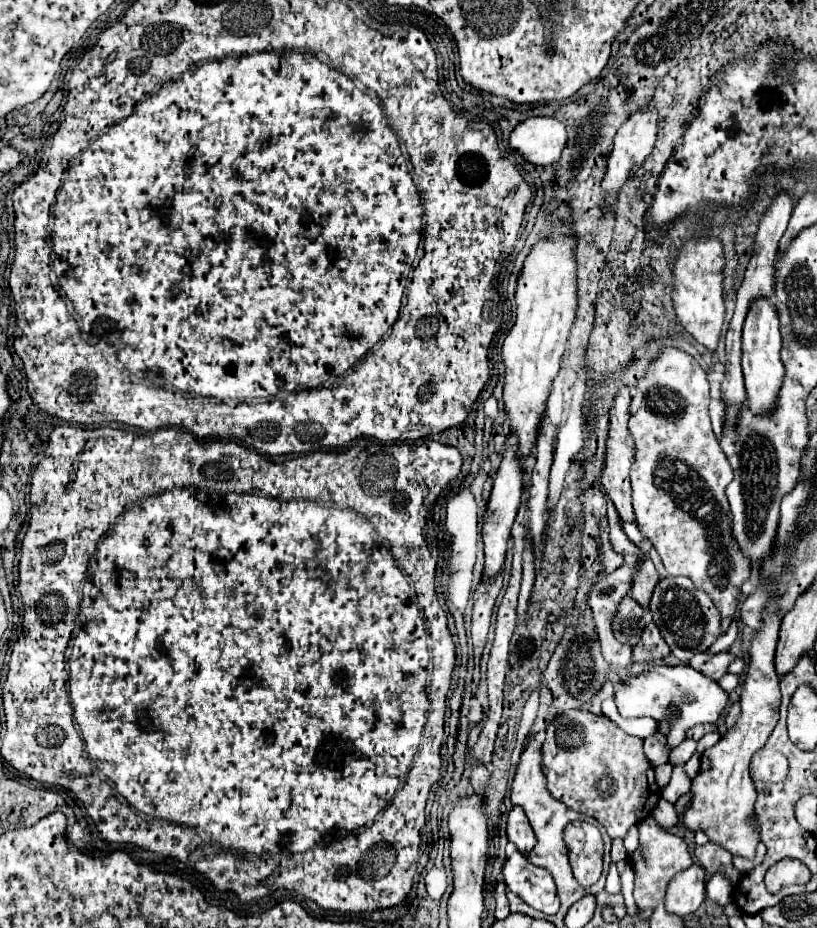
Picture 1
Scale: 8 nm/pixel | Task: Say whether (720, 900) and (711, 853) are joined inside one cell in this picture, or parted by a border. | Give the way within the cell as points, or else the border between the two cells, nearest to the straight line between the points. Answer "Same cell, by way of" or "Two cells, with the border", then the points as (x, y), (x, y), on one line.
Two cells, with the border (707, 878), (711, 877), (711, 874), (713, 872), (719, 871), (725, 873), (734, 885)

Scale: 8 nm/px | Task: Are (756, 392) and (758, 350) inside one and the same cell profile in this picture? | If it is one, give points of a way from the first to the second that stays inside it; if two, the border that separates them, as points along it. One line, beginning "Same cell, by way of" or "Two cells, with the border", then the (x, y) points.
Same cell, by way of (756, 372)

